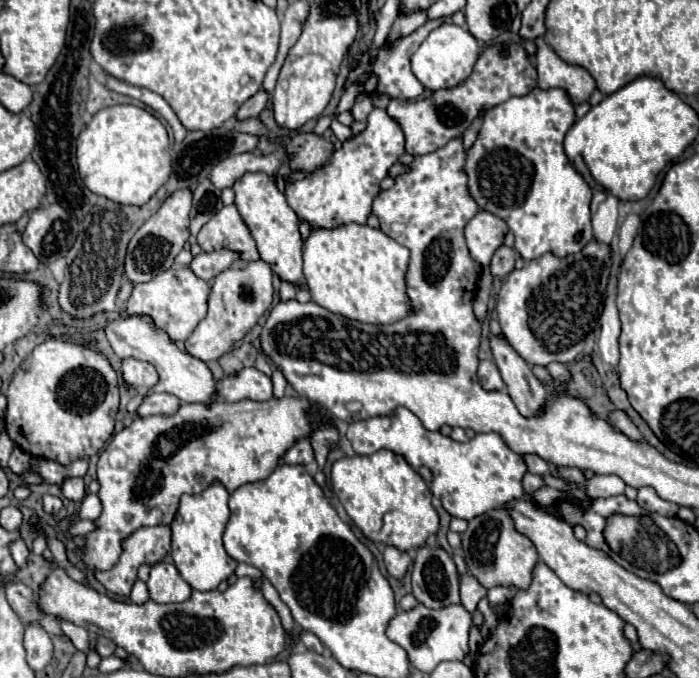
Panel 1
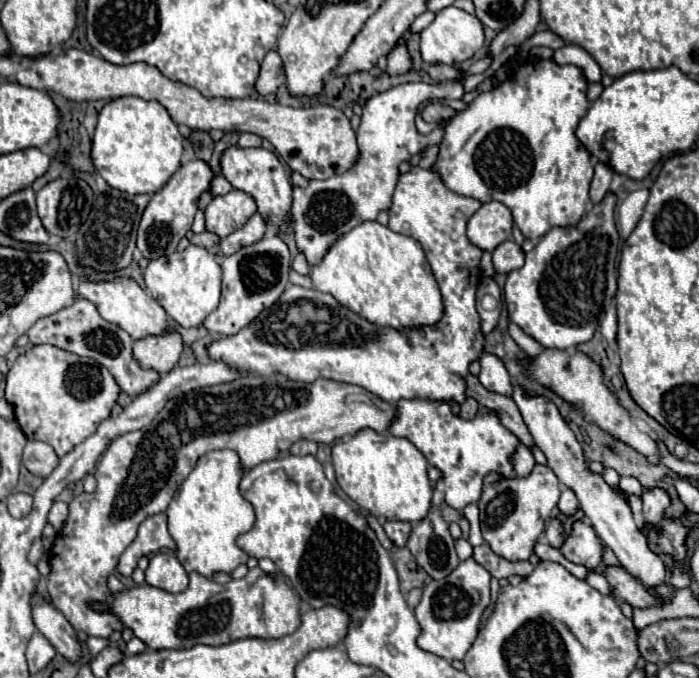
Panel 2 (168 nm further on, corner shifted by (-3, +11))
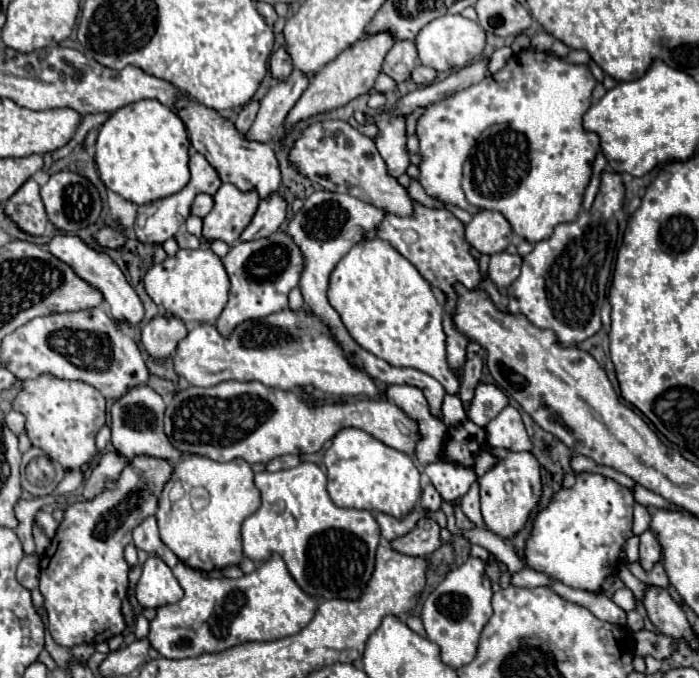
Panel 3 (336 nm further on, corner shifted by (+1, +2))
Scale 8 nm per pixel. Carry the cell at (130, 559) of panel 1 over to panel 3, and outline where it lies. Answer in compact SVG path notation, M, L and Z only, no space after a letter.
M147 517L143 523L139 523L135 529L133 529L133 545L141 551L147 551L151 555L157 555L161 557L171 569L179 563L177 555L161 541L159 537L159 527L157 527L157 521L155 517Z

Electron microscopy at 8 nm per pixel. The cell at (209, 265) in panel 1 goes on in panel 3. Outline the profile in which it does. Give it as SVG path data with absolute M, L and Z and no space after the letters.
M273 193L269 201L259 203L257 213L241 233L239 241L255 241L255 239L271 237L271 233L275 233L283 221L285 221L285 199Z

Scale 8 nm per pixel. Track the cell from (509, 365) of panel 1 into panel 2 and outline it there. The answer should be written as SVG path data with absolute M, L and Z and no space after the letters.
M515 386L513 400L515 400L515 404L517 404L517 408L519 408L519 412L521 412L525 424L527 424L527 430L535 440L535 444L547 456L549 468L555 472L559 482L563 482L565 486L569 486L575 492L575 496L579 500L579 506L585 512L585 516L589 518L589 522L595 528L595 532L615 552L615 556L619 558L621 566L635 580L639 580L649 592L655 592L655 588L665 582L665 574L667 574L661 556L655 554L649 548L647 536L637 528L637 524L633 520L633 514L631 514L631 508L627 506L627 502L623 498L619 498L613 492L613 488L609 484L605 484L605 480L601 476L595 476L593 472L587 472L587 460L583 456L583 448L577 442L577 438L571 432L571 428L561 418L557 406L551 404L547 398L541 398L541 396L527 398L519 386Z

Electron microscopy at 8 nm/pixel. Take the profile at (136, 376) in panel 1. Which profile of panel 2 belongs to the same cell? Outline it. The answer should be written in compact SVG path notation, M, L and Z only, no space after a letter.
M169 326L159 336L145 336L135 340L133 354L135 360L143 364L143 368L153 368L159 374L165 374L177 364L183 346L185 344L181 334L173 326Z

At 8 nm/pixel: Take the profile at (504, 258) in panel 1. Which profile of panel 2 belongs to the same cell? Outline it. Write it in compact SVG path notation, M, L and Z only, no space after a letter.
M507 240L493 250L493 266L501 274L509 274L511 270L521 268L523 258L525 258L525 252L513 240Z

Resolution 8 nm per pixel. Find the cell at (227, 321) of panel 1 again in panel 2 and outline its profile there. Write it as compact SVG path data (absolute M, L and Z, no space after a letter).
M267 234L259 242L251 246L243 246L231 256L225 256L221 260L223 268L223 292L221 292L221 302L215 312L211 312L205 318L205 328L215 334L231 336L245 328L255 316L273 306L279 296L283 294L285 286L289 284L289 272L291 272L291 254L287 244L279 234Z

